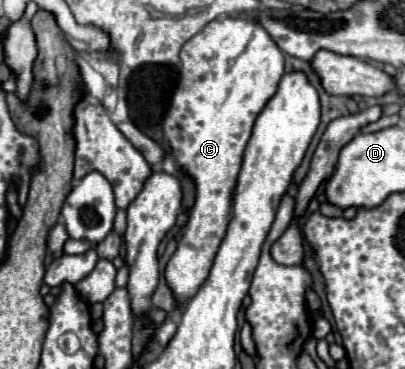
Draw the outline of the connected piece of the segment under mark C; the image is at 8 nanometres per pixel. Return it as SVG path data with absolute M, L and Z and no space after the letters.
M218 17L182 49L180 83L172 95L168 117L164 119L164 137L178 165L194 177L196 183L196 201L190 209L190 219L164 271L180 313L210 273L230 221L232 191L236 187L246 143L258 113L276 93L282 75L284 53L260 25L258 17Z

